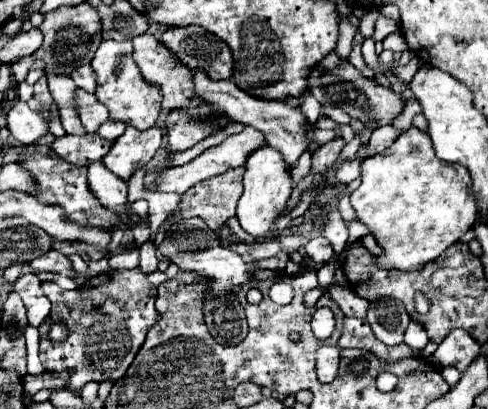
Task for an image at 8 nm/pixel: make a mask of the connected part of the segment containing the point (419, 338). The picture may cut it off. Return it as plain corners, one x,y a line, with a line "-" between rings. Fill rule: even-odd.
410,322
408,330
406,330
406,334
404,334
404,344
408,344
410,348
422,352
428,342
430,342
430,340
428,340
426,330
422,330
422,326
420,326
418,322

